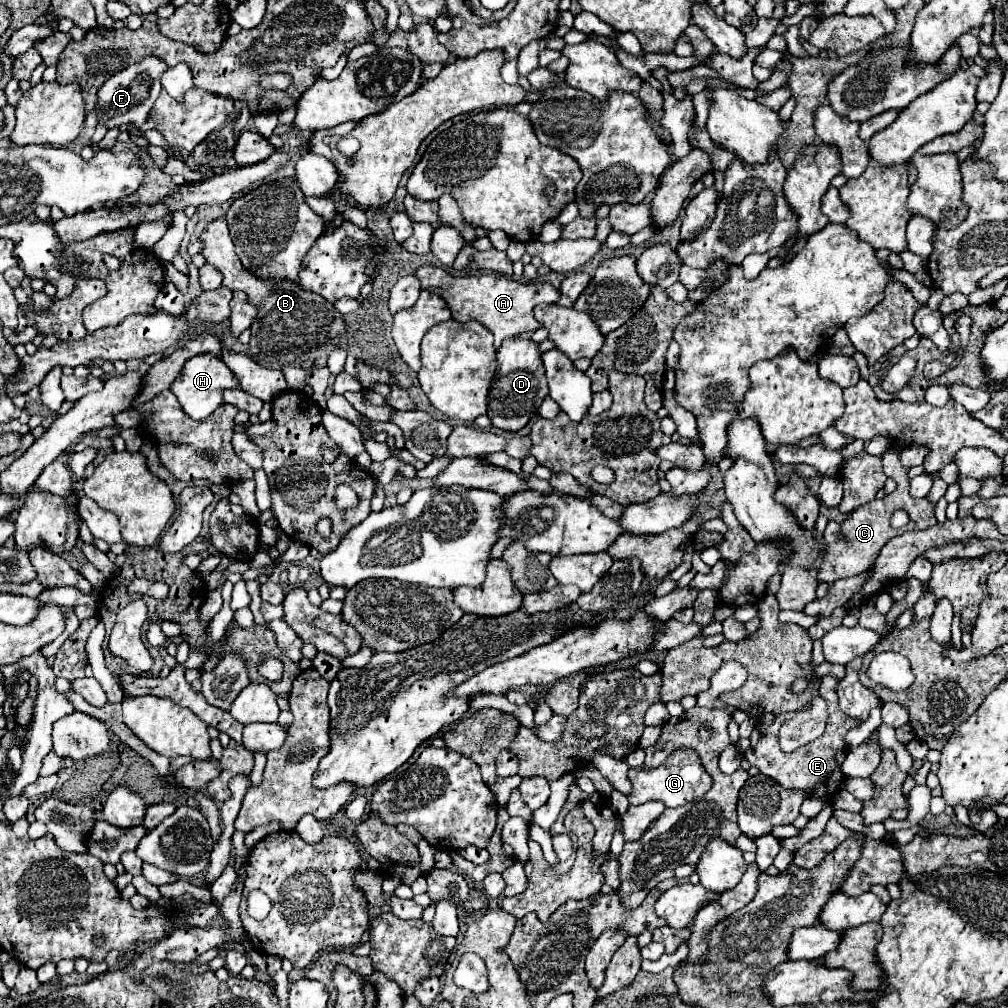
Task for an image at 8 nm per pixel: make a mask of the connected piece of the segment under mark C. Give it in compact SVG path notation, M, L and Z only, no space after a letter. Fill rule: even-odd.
M883 453L883 469L885 475L893 477L893 481L897 483L897 489L891 495L885 495L879 501L869 501L869 505L861 505L861 509L857 509L857 513L849 513L849 517L843 517L841 521L841 535L837 539L835 545L827 547L827 557L819 567L819 575L817 581L829 583L833 585L837 579L845 579L845 577L853 577L859 573L865 573L873 561L877 559L877 553L881 551L881 547L891 539L897 537L905 531L913 531L913 529L929 529L933 527L935 521L935 513L933 513L933 505L927 499L913 499L909 495L909 479L907 479L907 469L899 463L899 455L897 453ZM903 509L909 515L909 523L905 527L893 529L891 527L891 515Z

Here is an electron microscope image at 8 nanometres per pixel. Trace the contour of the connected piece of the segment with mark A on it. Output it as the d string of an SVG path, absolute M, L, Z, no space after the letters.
M425 265L415 271L415 277L419 277L421 287L425 291L433 291L447 301L453 319L463 323L475 319L483 323L495 335L495 347L499 347L501 341L505 341L507 337L519 337L527 331L533 333L539 327L539 323L533 317L533 307L539 303L555 303L559 299L559 291L553 289L549 283L523 285L505 277L497 277L493 273L453 277L441 267Z

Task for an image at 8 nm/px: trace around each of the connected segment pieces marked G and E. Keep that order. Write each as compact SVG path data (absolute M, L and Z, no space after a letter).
M679 749L669 761L655 769L647 767L635 767L629 769L629 781L633 785L633 793L629 793L631 805L641 805L647 801L661 801L665 807L679 807L685 805L697 797L701 797L711 787L711 777L705 773L699 755L693 749Z
M823 677L819 693L821 693L821 697L827 699L829 719L827 719L825 733L817 741L813 741L813 743L809 743L809 745L793 751L793 753L783 753L779 749L779 739L777 739L779 737L779 725L781 725L779 719L773 725L769 725L769 727L763 725L763 723L759 723L753 729L753 733L751 733L751 747L745 751L747 761L751 765L755 765L763 775L775 779L785 789L793 789L795 787L795 789L803 789L809 795L827 795L827 797L831 797L837 791L837 787L839 787L839 783L843 779L841 761L843 761L843 757L847 753L847 745L845 745L843 737L845 737L845 733L851 727L859 725L857 719L847 717L845 713L841 713L841 709L837 705L837 693L835 693L835 689L837 689L837 679L835 677Z

